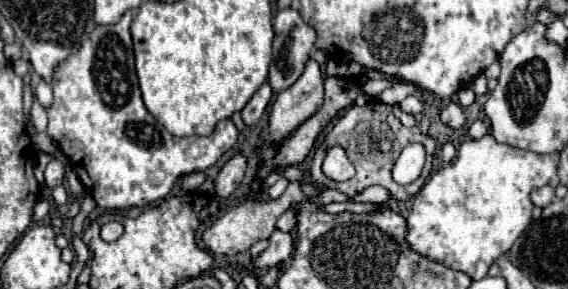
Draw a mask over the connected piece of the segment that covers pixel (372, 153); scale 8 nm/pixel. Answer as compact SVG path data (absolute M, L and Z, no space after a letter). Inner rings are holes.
M377 100L372 101L372 103L370 101L362 107L353 104L350 111L348 111L346 115L342 115L342 117L338 119L338 123L334 125L334 129L326 135L324 143L316 149L314 159L312 159L312 169L310 169L310 173L312 173L312 179L314 179L314 181L322 181L324 185L334 187L334 189L346 193L348 197L356 195L356 193L362 191L364 187L382 185L382 187L386 187L386 189L390 191L390 197L392 197L392 199L396 199L396 201L408 201L412 195L416 195L416 193L422 189L424 181L428 179L428 175L430 175L430 165L432 165L432 155L434 155L435 149L436 142L434 139L430 139L428 135L424 135L418 127L404 127L404 125L392 115L390 105L380 103ZM406 143L421 143L426 147L426 165L423 167L422 175L420 175L416 181L412 181L410 185L404 185L404 187L402 187L402 185L394 183L391 170L394 163L396 163L396 159L398 159L398 155L400 155L400 151L406 147ZM332 145L342 145L342 147L346 149L348 159L350 159L350 161L354 163L354 167L356 167L356 175L354 175L352 179L348 179L346 183L336 183L336 181L328 179L328 177L322 173L324 155L326 155L326 151L328 151Z

